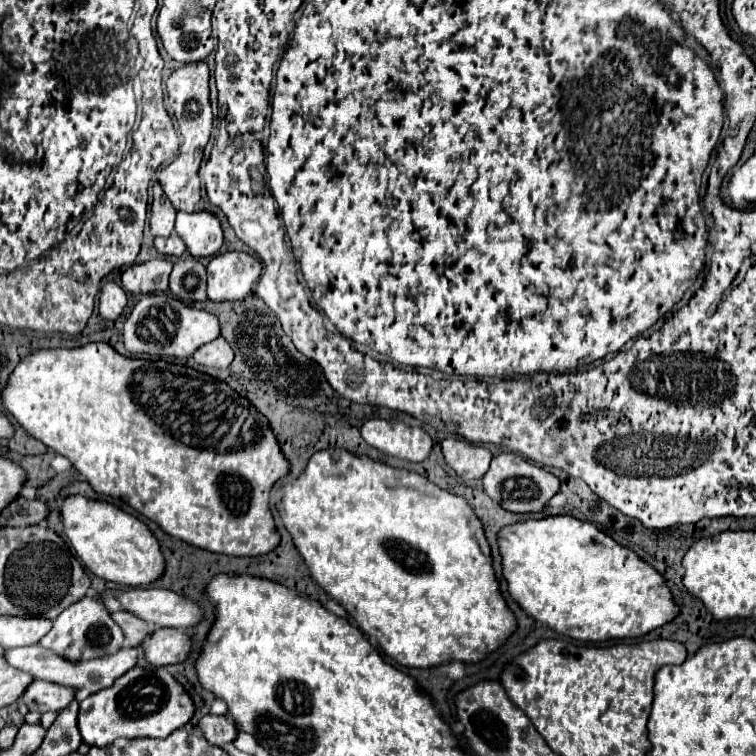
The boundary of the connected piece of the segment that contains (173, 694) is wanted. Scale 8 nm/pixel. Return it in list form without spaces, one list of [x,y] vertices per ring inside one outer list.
[[[134,666],[124,676],[120,676],[110,688],[98,690],[98,692],[90,694],[86,700],[80,702],[78,726],[80,726],[80,734],[82,734],[86,744],[90,744],[90,746],[108,746],[116,738],[166,738],[168,734],[172,734],[180,726],[188,724],[190,718],[194,716],[194,712],[196,712],[194,700],[184,690],[184,686],[174,676],[168,674],[166,668],[150,670],[150,668]]]

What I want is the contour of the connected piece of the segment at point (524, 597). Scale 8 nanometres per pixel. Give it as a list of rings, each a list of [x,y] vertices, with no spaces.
[[[550,516],[506,526],[498,534],[502,568],[512,598],[538,622],[548,624],[558,634],[582,642],[606,642],[640,638],[672,622],[680,606],[676,604],[664,578],[632,550],[620,546],[596,526],[574,516]]]

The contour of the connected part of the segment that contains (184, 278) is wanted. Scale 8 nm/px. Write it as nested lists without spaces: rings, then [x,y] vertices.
[[[182,258],[170,274],[170,292],[186,302],[206,300],[206,268],[196,258]]]

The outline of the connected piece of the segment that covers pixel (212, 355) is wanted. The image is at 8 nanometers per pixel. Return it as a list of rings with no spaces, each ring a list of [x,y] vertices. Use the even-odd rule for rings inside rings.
[[[222,336],[212,340],[210,344],[200,346],[194,352],[194,360],[198,364],[210,366],[210,368],[228,368],[232,364],[232,358],[234,358],[234,352],[232,352],[230,344]]]

